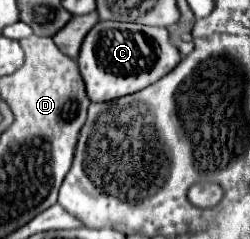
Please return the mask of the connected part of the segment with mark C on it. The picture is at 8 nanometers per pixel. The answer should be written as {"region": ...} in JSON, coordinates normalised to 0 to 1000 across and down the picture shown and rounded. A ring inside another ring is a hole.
{"region":[[[404,88],[380,105],[380,121],[348,138],[308,247],[364,423],[436,423],[548,389],[692,297],[716,255],[724,213],[684,180],[660,113],[476,88]]]}

